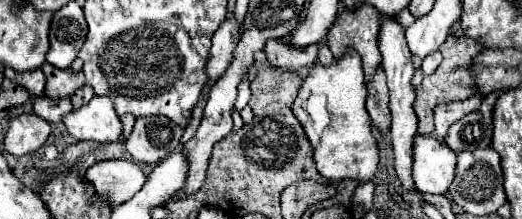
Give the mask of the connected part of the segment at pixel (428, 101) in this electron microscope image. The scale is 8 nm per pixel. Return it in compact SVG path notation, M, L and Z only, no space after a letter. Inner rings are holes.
M462 36L462 38L448 38L442 46L440 46L440 52L444 56L442 64L438 66L438 70L430 76L426 76L422 80L422 84L416 88L416 100L414 100L414 114L418 116L418 134L430 134L434 130L434 124L432 124L432 110L436 104L442 104L442 102L454 102L454 100L464 100L464 98L470 98L472 94L476 94L474 90L474 84L472 84L472 74L470 74L470 64L472 64L472 58L482 50L484 46L474 42L472 38L468 36Z

